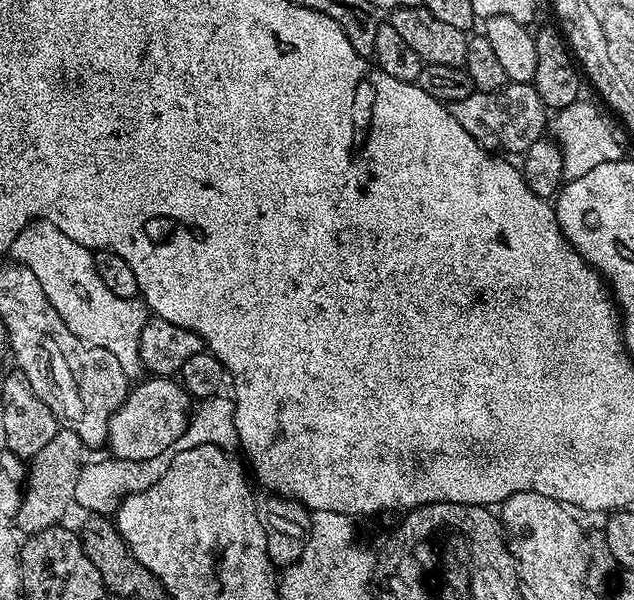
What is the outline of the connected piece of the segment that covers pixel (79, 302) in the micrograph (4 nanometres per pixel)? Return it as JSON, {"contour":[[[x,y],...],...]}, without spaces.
{"contour":[[[61,230],[58,237],[59,241],[51,241],[51,237],[47,237],[47,241],[43,241],[43,253],[31,253],[23,266],[41,279],[41,287],[49,303],[53,303],[65,327],[69,327],[77,339],[87,345],[101,347],[109,351],[109,355],[117,355],[117,363],[121,363],[121,371],[125,371],[127,378],[138,378],[138,373],[141,373],[139,340],[149,316],[147,306],[138,300],[115,297],[113,291],[101,283],[101,275],[97,275],[95,253],[81,247],[81,243],[71,245],[73,239]]]}

